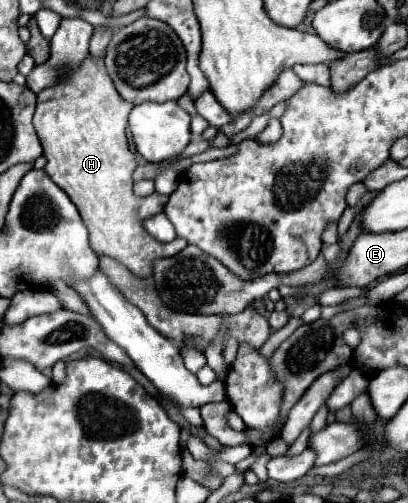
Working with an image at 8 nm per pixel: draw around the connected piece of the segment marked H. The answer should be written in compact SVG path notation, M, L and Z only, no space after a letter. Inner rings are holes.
M84 59L84 67L64 83L64 87L50 87L48 91L38 93L38 105L34 113L34 127L40 137L40 143L44 147L44 157L46 157L46 173L52 181L56 181L72 199L72 203L78 207L88 233L90 233L90 247L98 257L112 257L118 263L122 263L128 271L132 271L136 277L150 277L152 275L152 265L156 259L162 257L172 257L180 253L188 243L186 240L177 237L170 243L160 243L154 239L144 227L142 221L162 213L168 197L160 193L152 193L148 197L138 197L134 195L134 179L132 173L136 169L136 159L130 153L128 137L126 137L126 127L128 127L128 115L132 111L132 105L124 101L118 91L112 85L112 79L106 73L104 59Z

